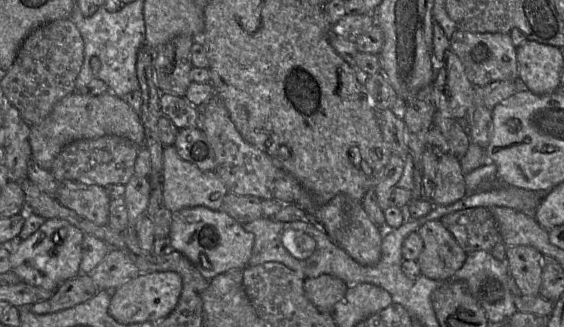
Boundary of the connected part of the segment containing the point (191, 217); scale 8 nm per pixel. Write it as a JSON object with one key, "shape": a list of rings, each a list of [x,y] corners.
{"shape":[[[204,206],[183,208],[174,212],[169,240],[172,248],[186,256],[208,280],[230,270],[244,269],[254,246],[254,235],[247,232],[239,222],[222,210],[211,210]]]}

